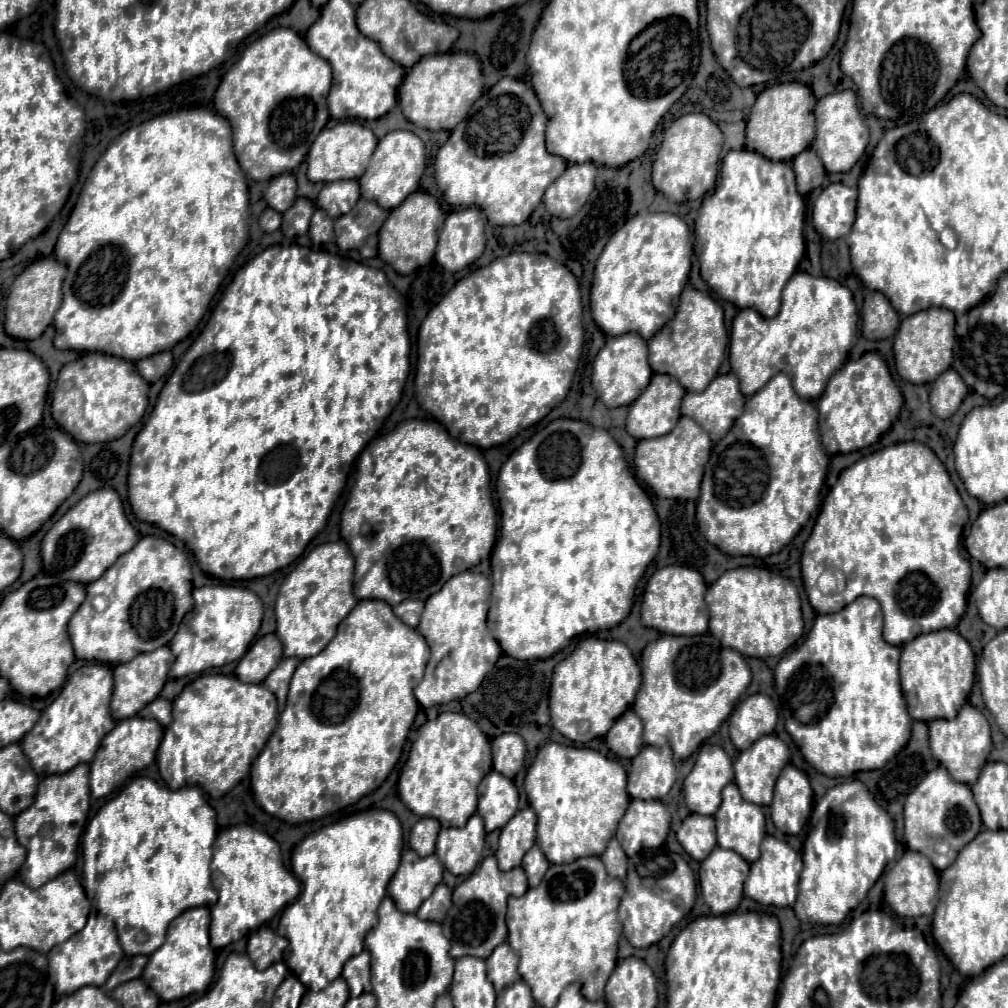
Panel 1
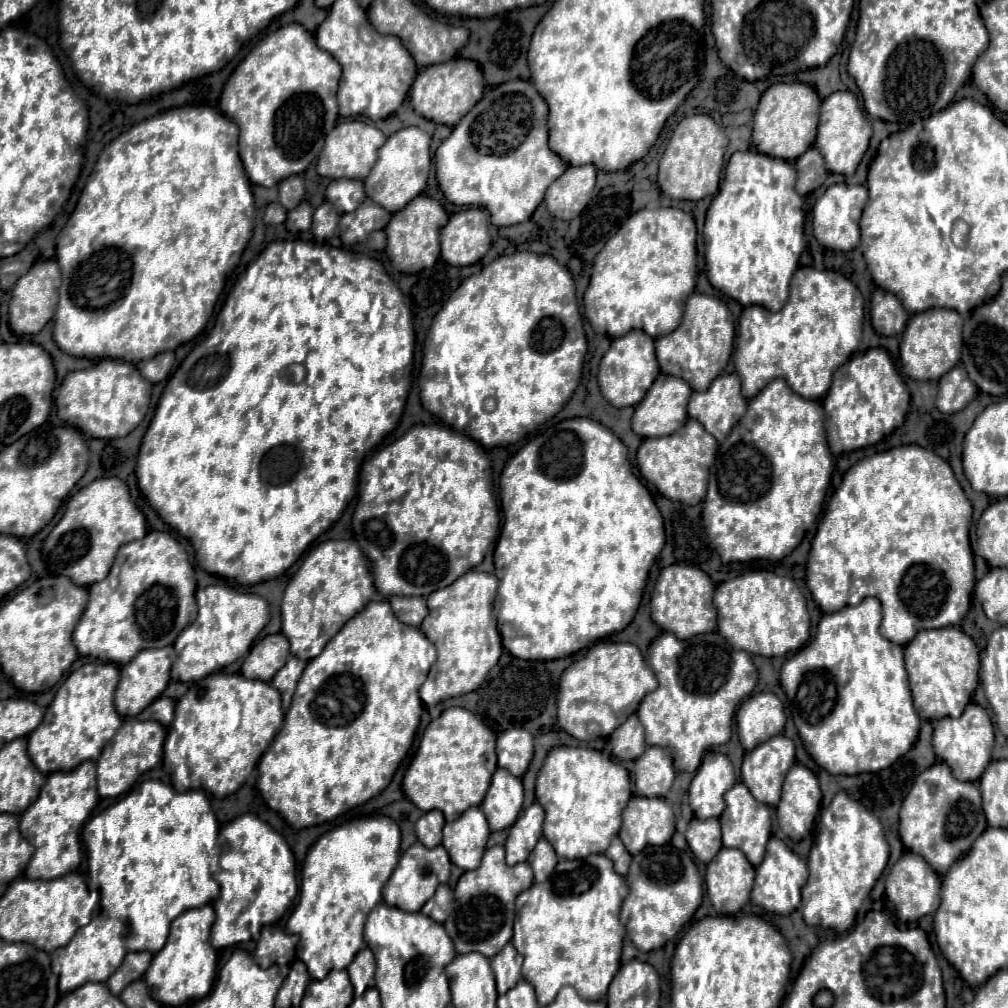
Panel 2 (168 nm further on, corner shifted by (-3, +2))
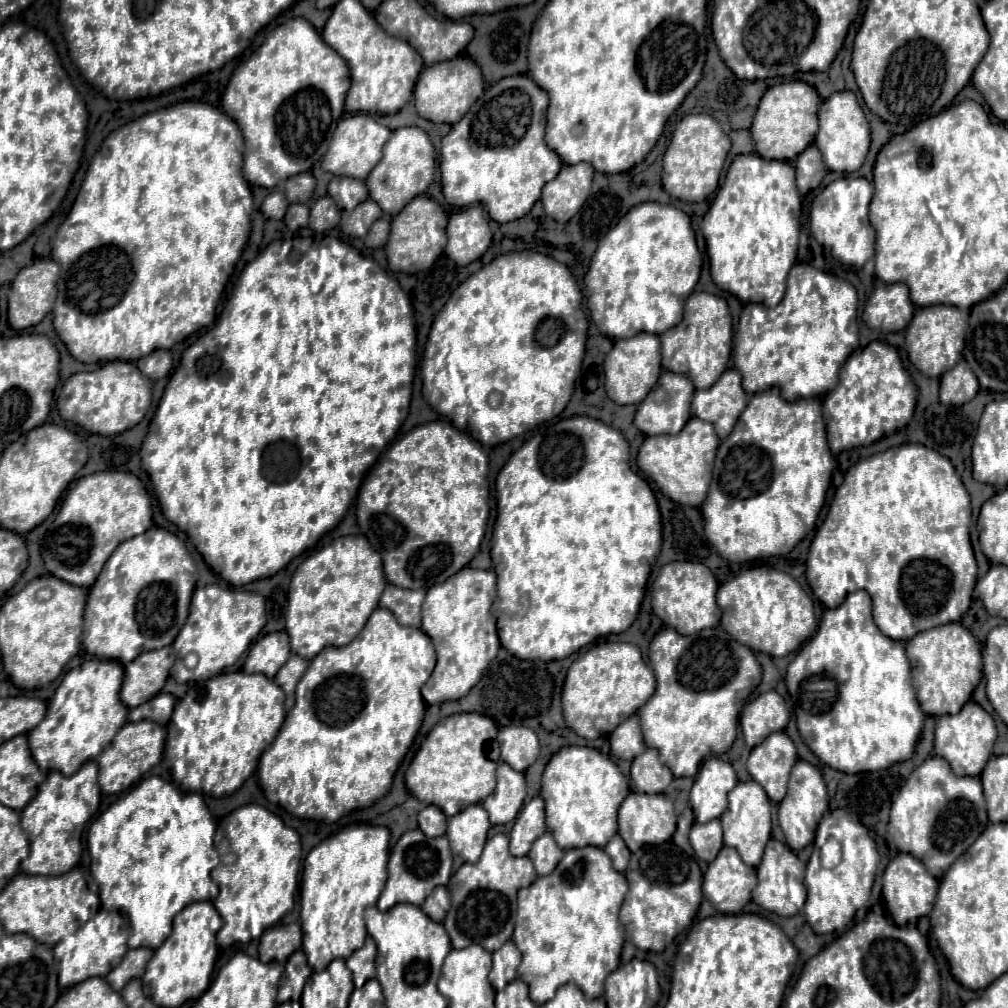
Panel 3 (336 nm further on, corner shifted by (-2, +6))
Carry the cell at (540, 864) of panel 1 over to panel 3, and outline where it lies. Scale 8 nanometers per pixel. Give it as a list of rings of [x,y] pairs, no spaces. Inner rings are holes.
[[[544,832],[534,842],[534,846],[532,846],[528,856],[534,862],[534,868],[536,868],[538,876],[546,876],[546,874],[550,874],[558,866],[558,860],[562,860],[564,850],[558,848],[558,844],[556,844],[556,840],[552,838],[550,832]]]

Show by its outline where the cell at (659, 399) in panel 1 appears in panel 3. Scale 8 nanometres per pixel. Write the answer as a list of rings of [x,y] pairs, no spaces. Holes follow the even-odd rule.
[[[662,372],[658,378],[658,384],[650,390],[650,394],[644,398],[644,402],[640,402],[634,424],[646,436],[678,434],[690,418],[692,396],[694,396],[694,384],[690,378],[686,378],[682,374],[674,374],[674,372]]]

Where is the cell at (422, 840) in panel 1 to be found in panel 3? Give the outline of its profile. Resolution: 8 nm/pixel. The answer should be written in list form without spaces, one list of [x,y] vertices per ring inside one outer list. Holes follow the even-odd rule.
[[[426,806],[418,814],[420,830],[426,836],[442,836],[446,832],[446,822],[448,822],[448,818],[444,816],[444,812],[438,806]]]

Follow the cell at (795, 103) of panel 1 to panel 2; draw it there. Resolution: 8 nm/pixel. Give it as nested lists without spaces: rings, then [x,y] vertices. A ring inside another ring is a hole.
[[[779,82],[769,86],[763,92],[753,116],[753,140],[751,140],[753,146],[761,154],[795,162],[815,142],[815,128],[819,122],[819,104],[821,104],[821,98],[809,84]]]

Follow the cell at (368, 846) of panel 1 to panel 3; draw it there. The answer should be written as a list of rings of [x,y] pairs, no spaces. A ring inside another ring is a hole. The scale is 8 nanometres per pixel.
[[[354,824],[346,826],[338,834],[320,842],[304,860],[302,872],[302,892],[300,892],[300,922],[304,932],[302,950],[306,952],[308,964],[320,972],[336,958],[348,958],[354,950],[362,948],[366,940],[364,910],[374,906],[384,884],[386,884],[386,864],[388,864],[388,842],[390,832],[384,826]]]

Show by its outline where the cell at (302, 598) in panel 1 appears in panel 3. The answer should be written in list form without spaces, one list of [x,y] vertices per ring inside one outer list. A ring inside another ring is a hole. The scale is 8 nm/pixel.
[[[342,536],[308,556],[296,570],[286,612],[292,652],[312,660],[328,646],[346,646],[364,628],[386,588],[380,554],[364,536]]]

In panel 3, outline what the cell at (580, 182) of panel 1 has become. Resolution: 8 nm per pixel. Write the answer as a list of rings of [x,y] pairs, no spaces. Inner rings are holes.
[[[588,162],[564,166],[560,174],[542,188],[544,212],[556,222],[568,222],[586,202],[594,168]]]

